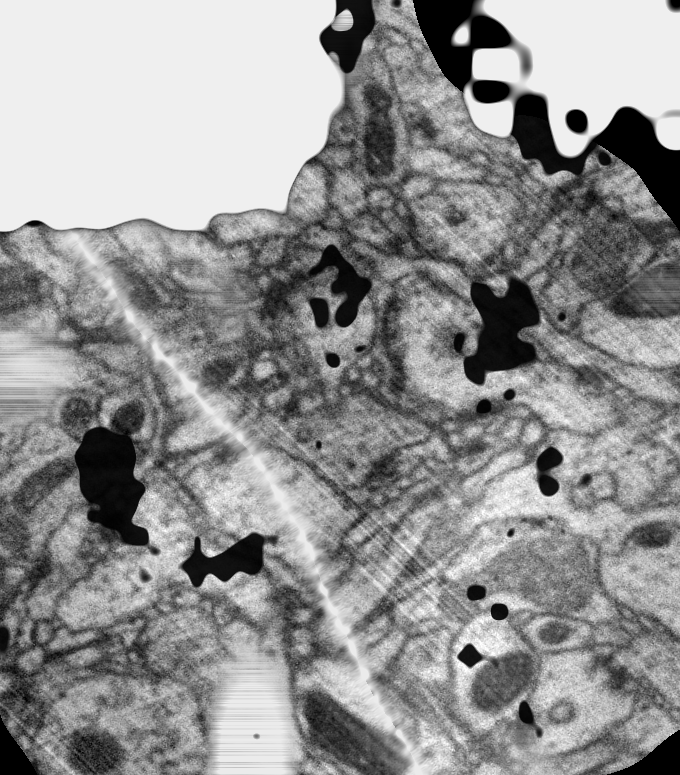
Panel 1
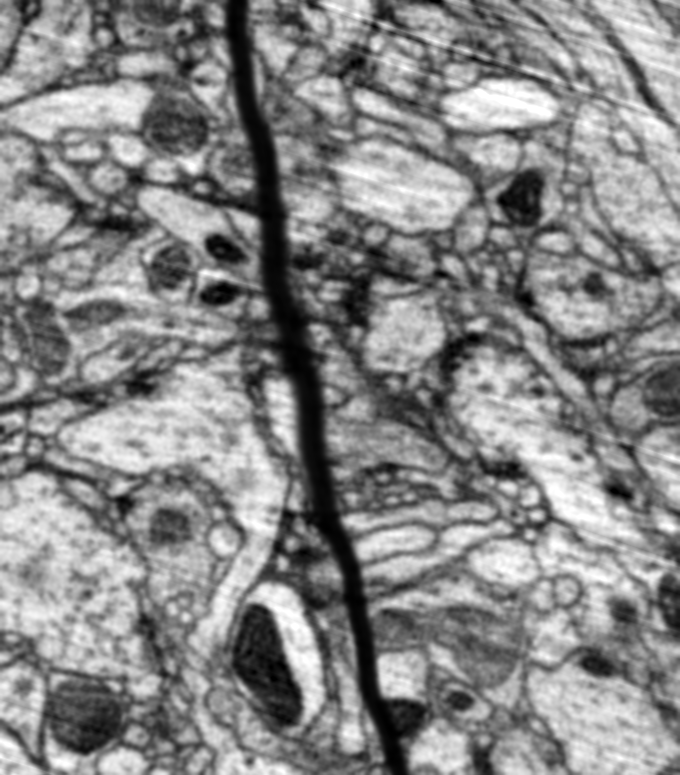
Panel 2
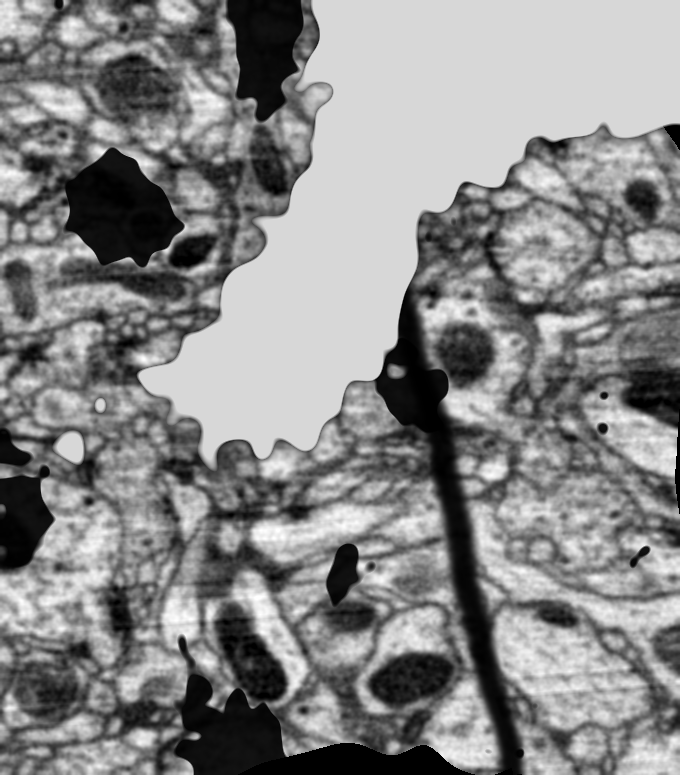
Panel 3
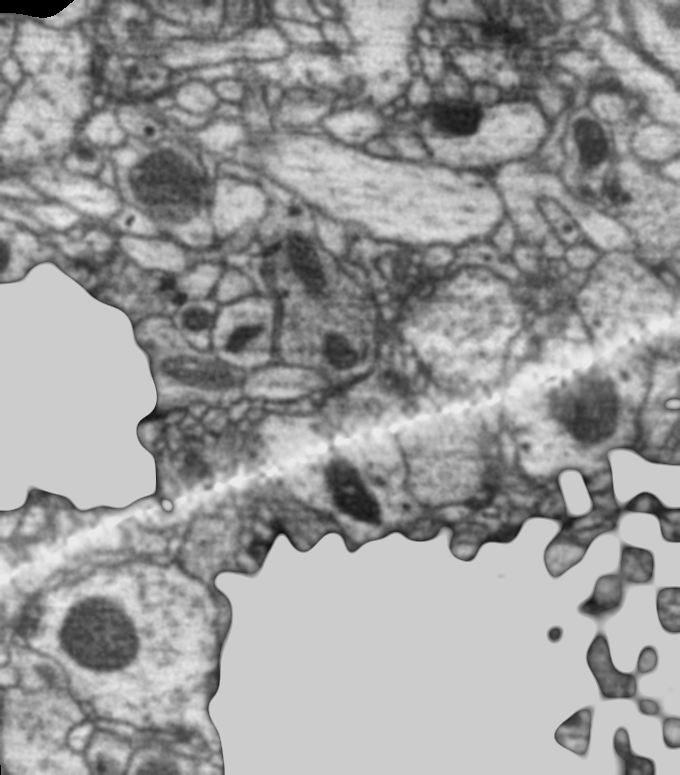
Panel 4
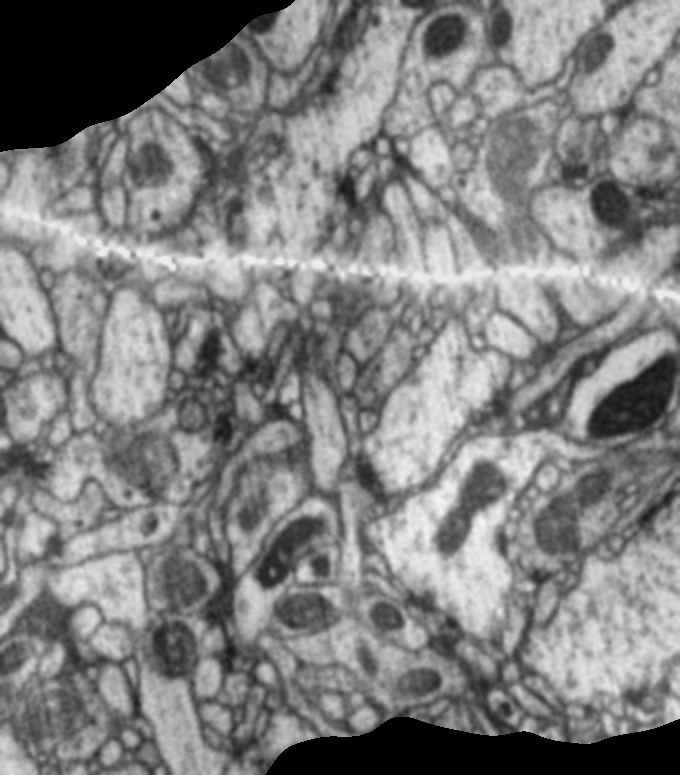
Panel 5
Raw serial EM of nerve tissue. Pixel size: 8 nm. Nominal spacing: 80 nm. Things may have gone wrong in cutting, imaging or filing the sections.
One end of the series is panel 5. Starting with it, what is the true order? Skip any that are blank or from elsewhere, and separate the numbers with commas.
5, 2, 1, 3, 4

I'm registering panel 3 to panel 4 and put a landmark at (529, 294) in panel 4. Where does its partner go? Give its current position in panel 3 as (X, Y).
(439, 232)

